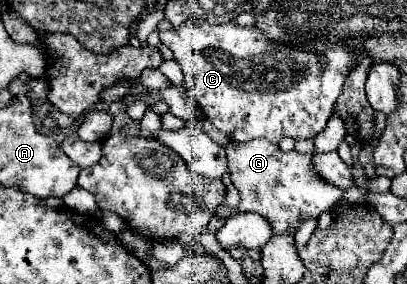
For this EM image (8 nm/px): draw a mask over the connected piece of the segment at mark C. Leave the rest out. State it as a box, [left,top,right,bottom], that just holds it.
[159,22,355,144]

